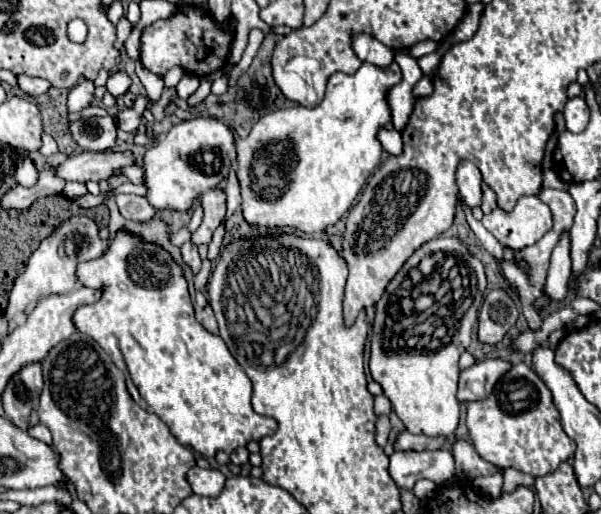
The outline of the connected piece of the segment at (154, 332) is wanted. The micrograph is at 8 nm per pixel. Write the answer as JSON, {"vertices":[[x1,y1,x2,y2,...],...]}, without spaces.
{"vertices":[[119,232,101,260,79,264,77,276,85,286,105,288,97,304,83,306,75,312,73,322,77,330,99,342,107,354,123,356,133,384,147,402,147,410,157,414,169,426,179,444,191,446,205,458,213,458,219,450,231,454,235,448,247,446,249,440,259,442,261,438,277,432,279,424,275,418,265,418,253,412,251,380,241,364,233,358,223,338,207,332,195,320,183,270,163,248,155,244,143,244,131,234]]}

